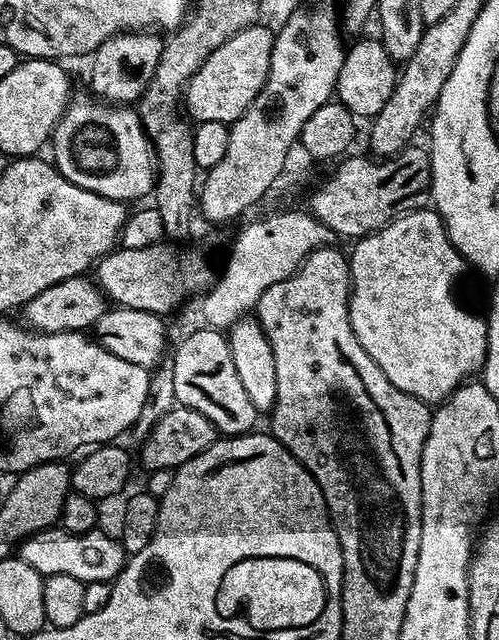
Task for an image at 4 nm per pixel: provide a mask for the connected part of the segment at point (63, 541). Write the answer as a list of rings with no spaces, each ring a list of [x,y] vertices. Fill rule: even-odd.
[[[62,526],[46,527],[43,531],[33,533],[18,544],[17,557],[37,569],[41,576],[64,575],[77,577],[84,585],[89,583],[111,583],[123,572],[125,552],[118,538],[106,535],[100,529],[74,535],[63,530]]]

